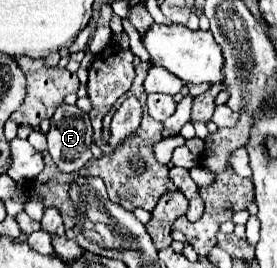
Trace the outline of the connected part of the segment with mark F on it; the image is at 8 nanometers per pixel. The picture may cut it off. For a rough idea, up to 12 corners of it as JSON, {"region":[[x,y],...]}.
{"region":[[61,104],[47,150],[63,172],[91,160],[91,120]]}

